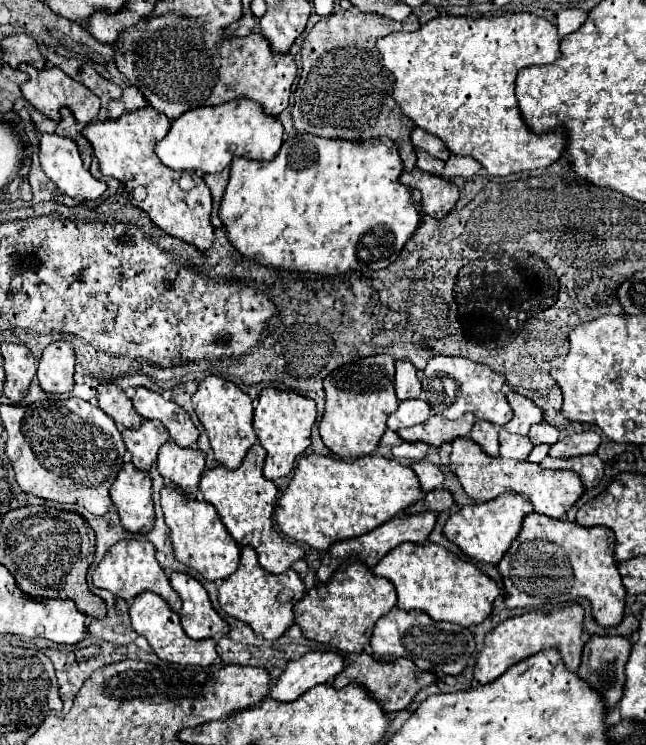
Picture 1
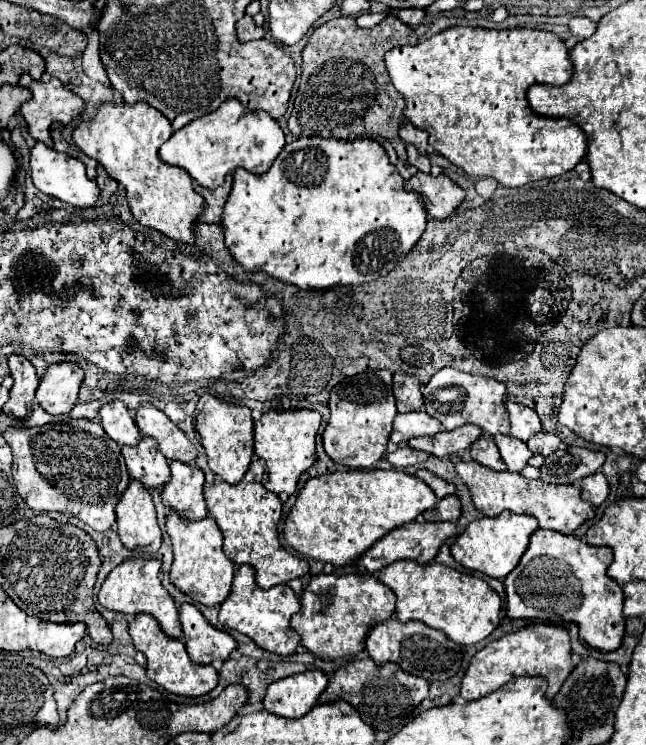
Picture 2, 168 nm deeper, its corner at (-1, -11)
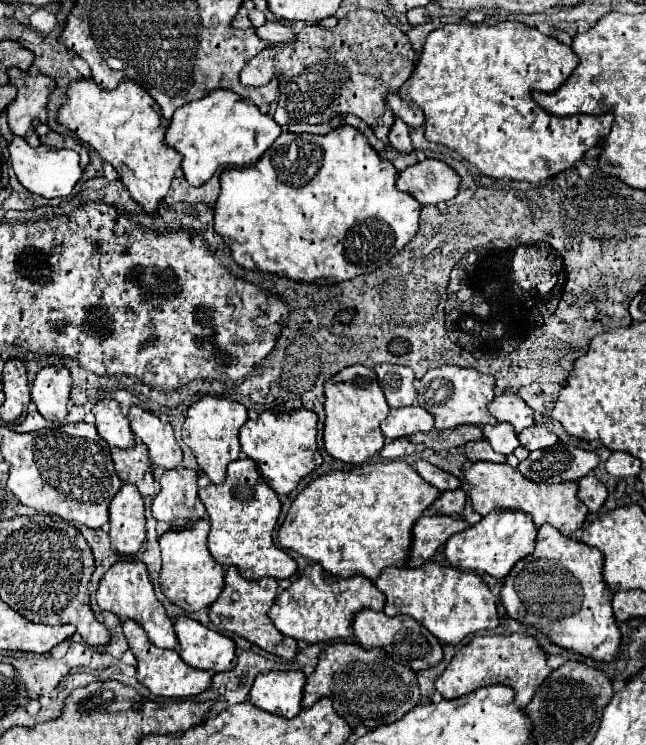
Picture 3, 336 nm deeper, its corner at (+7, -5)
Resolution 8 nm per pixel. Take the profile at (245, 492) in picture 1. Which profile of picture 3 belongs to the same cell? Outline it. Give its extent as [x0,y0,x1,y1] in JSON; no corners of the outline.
[198,457,296,579]

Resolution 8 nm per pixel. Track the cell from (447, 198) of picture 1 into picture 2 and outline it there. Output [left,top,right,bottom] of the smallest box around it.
[406,173,464,221]

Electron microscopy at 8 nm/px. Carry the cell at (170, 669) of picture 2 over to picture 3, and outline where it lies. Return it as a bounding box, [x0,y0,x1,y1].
[124,621,212,697]

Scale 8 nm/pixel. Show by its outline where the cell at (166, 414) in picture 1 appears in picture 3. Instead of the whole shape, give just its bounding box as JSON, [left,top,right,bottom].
[128,407,182,469]

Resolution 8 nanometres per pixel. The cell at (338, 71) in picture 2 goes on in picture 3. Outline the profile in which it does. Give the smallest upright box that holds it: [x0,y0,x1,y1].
[240,9,416,143]

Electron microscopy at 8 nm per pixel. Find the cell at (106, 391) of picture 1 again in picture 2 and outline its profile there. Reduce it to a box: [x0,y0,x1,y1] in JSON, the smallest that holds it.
[100,401,142,445]

